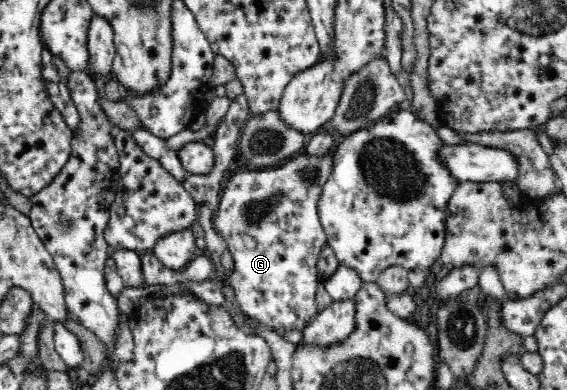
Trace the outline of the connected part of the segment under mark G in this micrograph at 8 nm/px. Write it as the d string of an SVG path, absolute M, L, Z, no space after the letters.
M336 132L334 143L321 154L302 153L292 159L288 158L286 163L276 169L236 173L226 181L226 187L221 189L222 198L213 213L213 229L218 236L224 237L235 262L234 269L225 273L241 312L275 330L280 336L302 329L318 315L316 289L320 278L316 265L320 251L327 243L318 201L322 197L322 187L332 173L335 147L342 140L343 135Z

